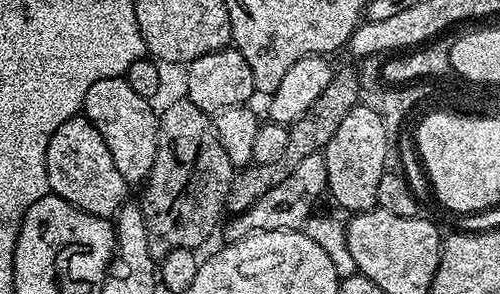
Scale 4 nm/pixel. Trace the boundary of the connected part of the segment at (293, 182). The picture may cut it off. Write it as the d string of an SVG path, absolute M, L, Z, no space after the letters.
M309 154L309 158L301 158L301 162L297 162L293 174L289 174L289 178L285 178L285 182L280 182L277 186L273 186L273 190L269 190L269 194L257 198L257 202L253 202L253 206L249 206L249 210L230 217L226 239L228 241L239 240L242 236L248 236L250 232L272 232L273 230L289 232L302 229L308 217L312 215L311 207L322 196L325 196L326 192L327 171L322 155Z

